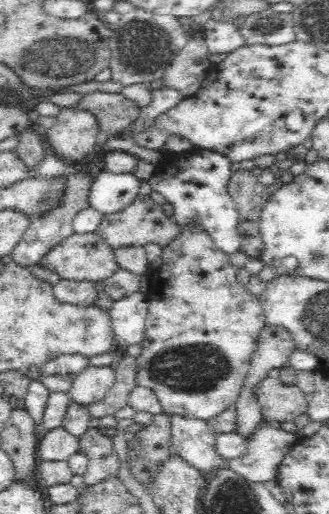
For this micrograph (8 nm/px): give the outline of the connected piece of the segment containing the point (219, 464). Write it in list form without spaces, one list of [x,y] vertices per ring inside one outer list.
[[[169,415],[169,421],[171,452],[175,452],[207,476],[226,469],[228,460],[216,454],[215,432],[207,425],[207,421],[187,419],[178,415]]]

